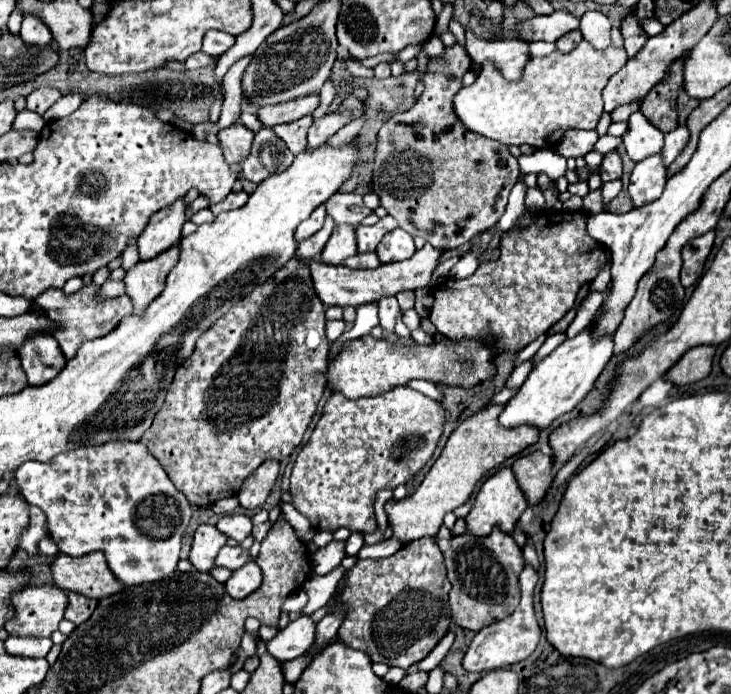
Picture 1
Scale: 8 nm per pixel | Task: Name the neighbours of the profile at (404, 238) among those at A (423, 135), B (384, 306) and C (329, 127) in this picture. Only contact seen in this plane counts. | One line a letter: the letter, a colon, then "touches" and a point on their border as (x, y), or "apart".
A: touches (405, 231)
B: apart
C: apart

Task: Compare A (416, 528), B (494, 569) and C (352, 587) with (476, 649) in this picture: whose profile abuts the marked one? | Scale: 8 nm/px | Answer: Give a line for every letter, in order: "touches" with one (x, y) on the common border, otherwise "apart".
A: apart
B: touches (514, 609)
C: apart

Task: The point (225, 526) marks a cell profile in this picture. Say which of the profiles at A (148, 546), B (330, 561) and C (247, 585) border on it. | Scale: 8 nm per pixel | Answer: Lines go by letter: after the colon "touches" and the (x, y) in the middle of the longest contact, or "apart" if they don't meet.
A: apart
B: apart
C: apart

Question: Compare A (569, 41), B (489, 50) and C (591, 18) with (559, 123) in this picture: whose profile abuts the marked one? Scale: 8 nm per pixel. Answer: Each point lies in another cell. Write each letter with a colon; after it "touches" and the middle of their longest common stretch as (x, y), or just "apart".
A: touches (571, 50)
B: touches (502, 74)
C: touches (593, 45)

